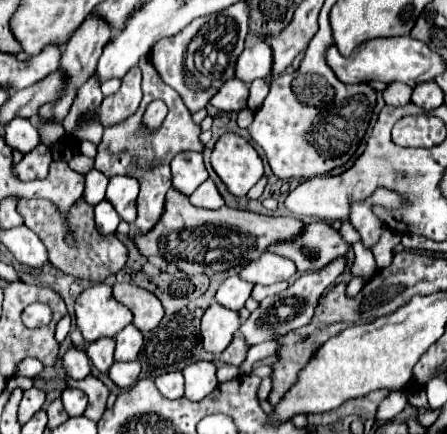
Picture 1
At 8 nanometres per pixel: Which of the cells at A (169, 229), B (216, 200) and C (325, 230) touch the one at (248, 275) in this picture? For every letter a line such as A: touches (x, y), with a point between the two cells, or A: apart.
A: touches (252, 260)
B: apart
C: touches (287, 258)

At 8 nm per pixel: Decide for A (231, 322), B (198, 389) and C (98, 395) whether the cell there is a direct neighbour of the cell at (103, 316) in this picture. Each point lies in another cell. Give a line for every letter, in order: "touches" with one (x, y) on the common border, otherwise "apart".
A: apart
B: apart
C: apart

